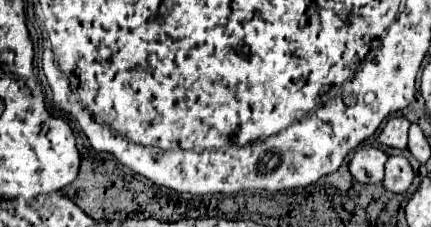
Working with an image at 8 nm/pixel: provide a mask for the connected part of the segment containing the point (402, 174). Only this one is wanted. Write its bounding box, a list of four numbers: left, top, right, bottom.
[384,155,414,193]

